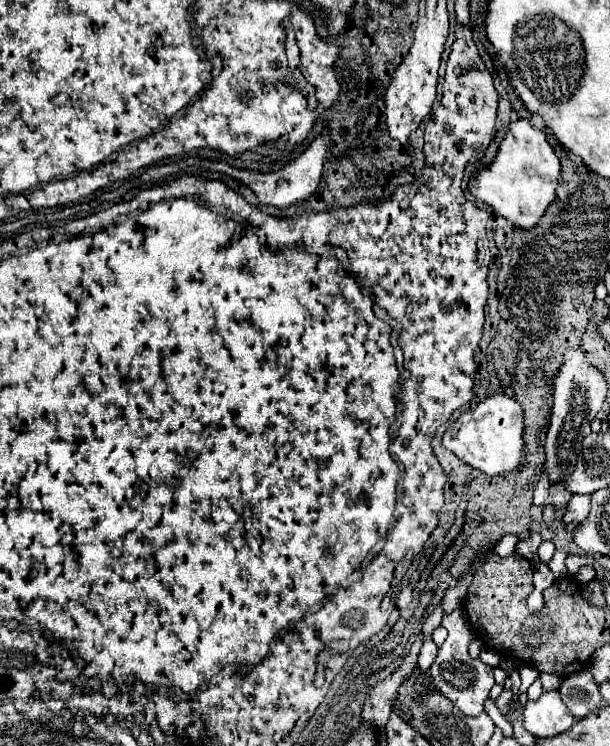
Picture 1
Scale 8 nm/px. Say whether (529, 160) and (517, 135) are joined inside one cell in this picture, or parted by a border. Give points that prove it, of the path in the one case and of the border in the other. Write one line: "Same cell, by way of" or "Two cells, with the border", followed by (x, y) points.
Same cell, by way of (521, 142)

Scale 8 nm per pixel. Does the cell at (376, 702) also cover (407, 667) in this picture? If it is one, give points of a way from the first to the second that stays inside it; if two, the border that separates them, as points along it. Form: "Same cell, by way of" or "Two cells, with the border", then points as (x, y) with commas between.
Same cell, by way of (392, 684)

